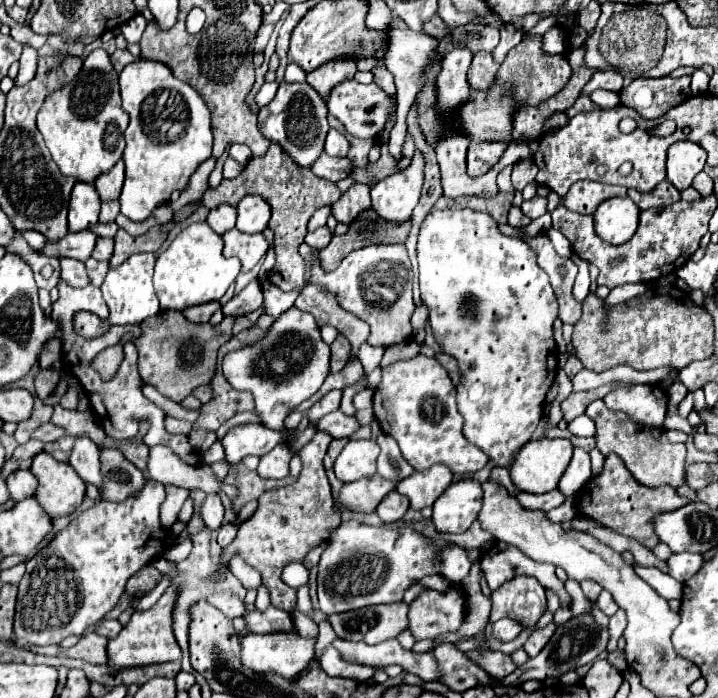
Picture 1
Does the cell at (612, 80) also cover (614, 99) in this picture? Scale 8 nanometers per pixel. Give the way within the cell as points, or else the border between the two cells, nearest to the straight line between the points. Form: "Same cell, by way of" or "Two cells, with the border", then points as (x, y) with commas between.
Two cells, with the border (589, 96), (593, 92), (596, 92), (596, 89), (605, 89), (610, 91), (621, 92)

